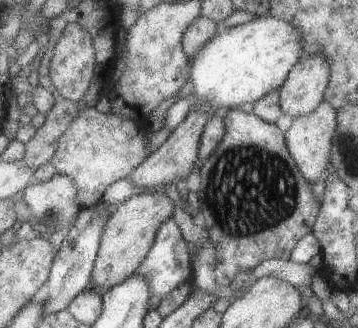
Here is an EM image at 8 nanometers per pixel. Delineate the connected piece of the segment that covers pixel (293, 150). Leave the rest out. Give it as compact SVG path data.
M321 101L309 114L292 118L292 123L284 133L287 150L295 161L303 178L315 184L321 172L330 164L331 140L336 127L336 110L327 102Z

